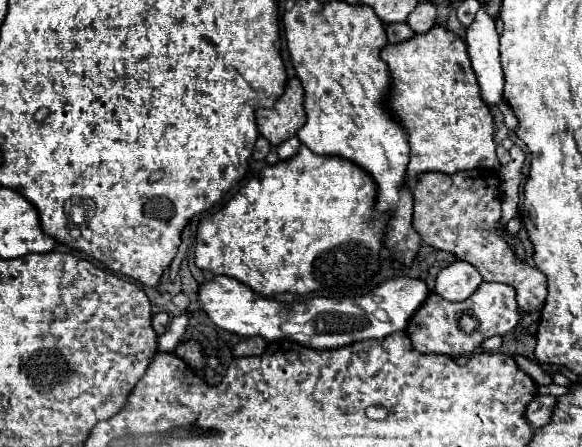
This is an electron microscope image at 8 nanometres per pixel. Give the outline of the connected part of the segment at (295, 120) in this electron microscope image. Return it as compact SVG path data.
M289 77L285 93L279 97L279 101L271 109L257 109L255 119L261 135L275 147L289 137L295 137L297 129L305 125L303 87L299 79Z

